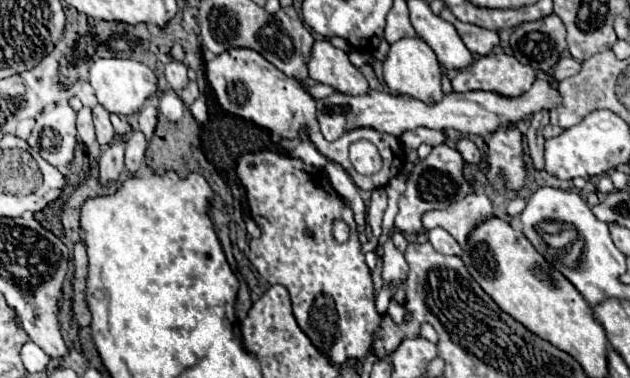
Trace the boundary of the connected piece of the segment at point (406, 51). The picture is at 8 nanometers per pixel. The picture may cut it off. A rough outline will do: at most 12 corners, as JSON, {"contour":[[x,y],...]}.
{"contour":[[421,37],[391,43],[383,77],[393,93],[443,97],[433,49]]}

